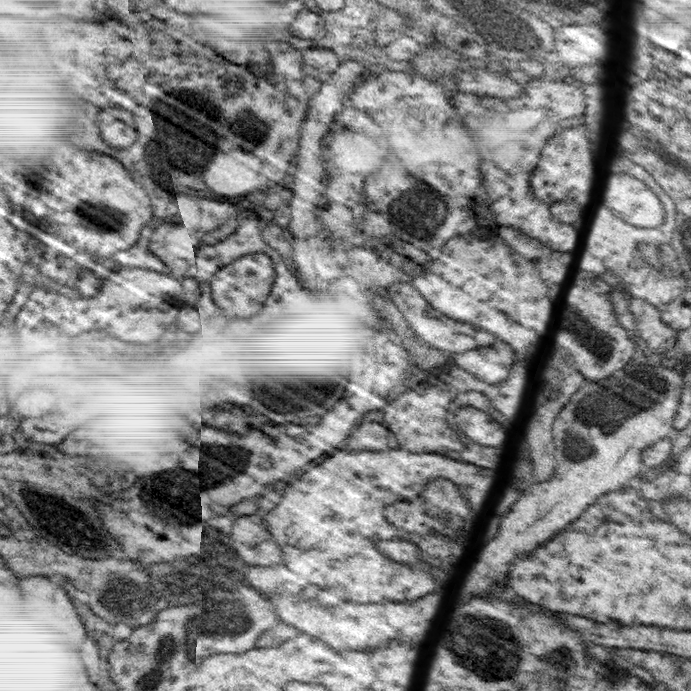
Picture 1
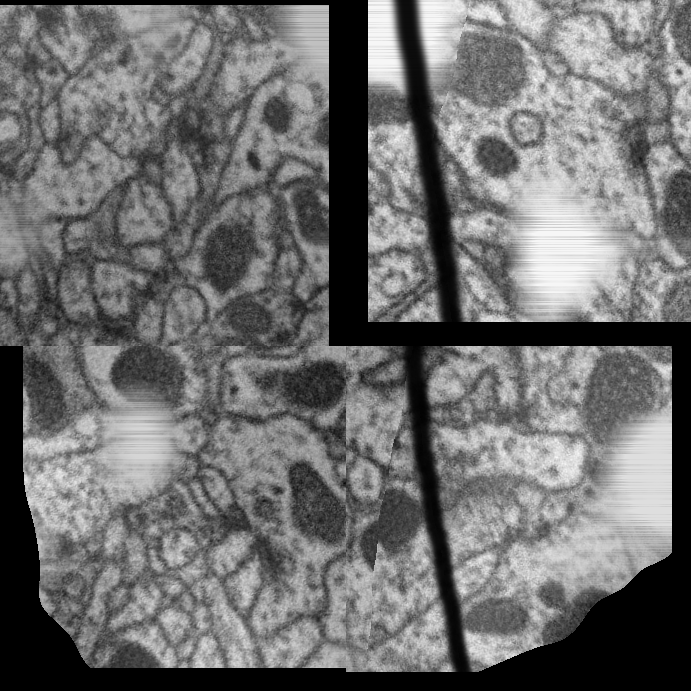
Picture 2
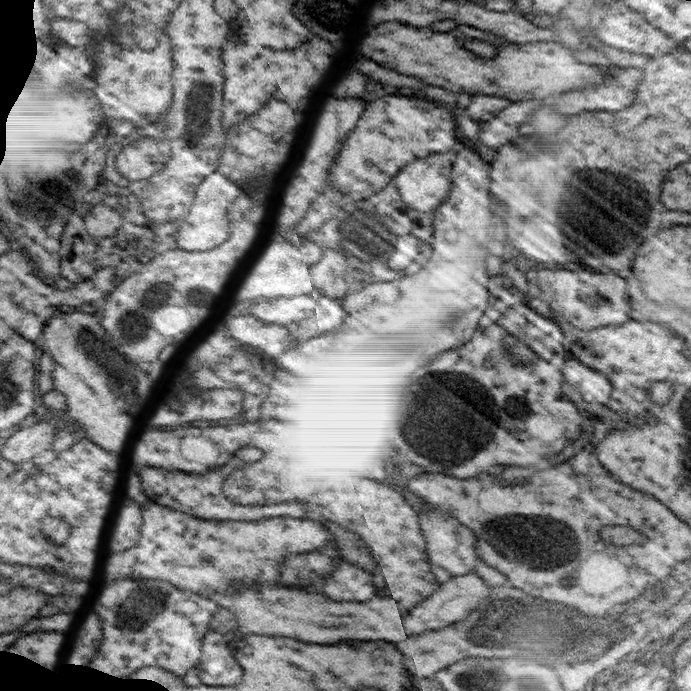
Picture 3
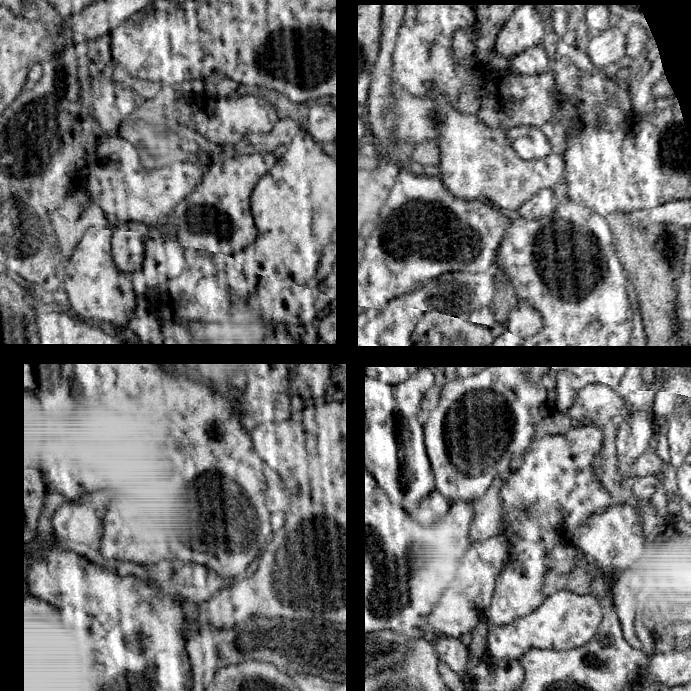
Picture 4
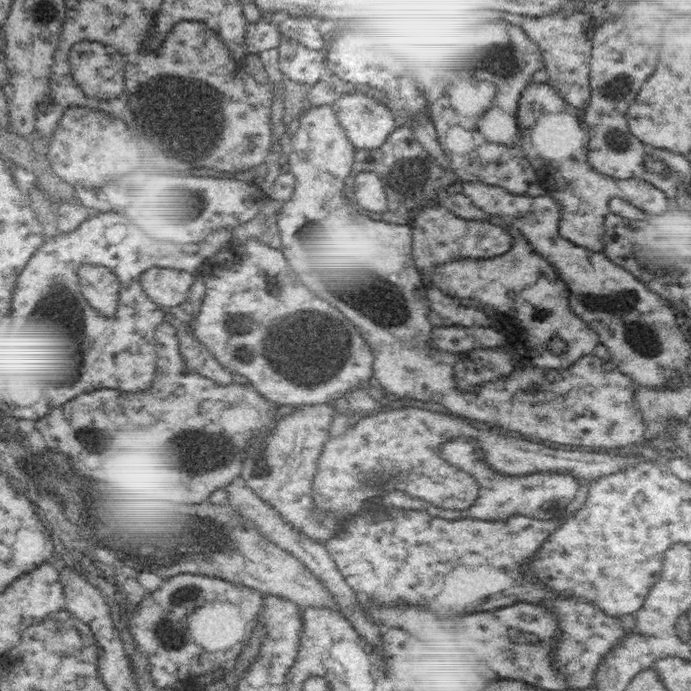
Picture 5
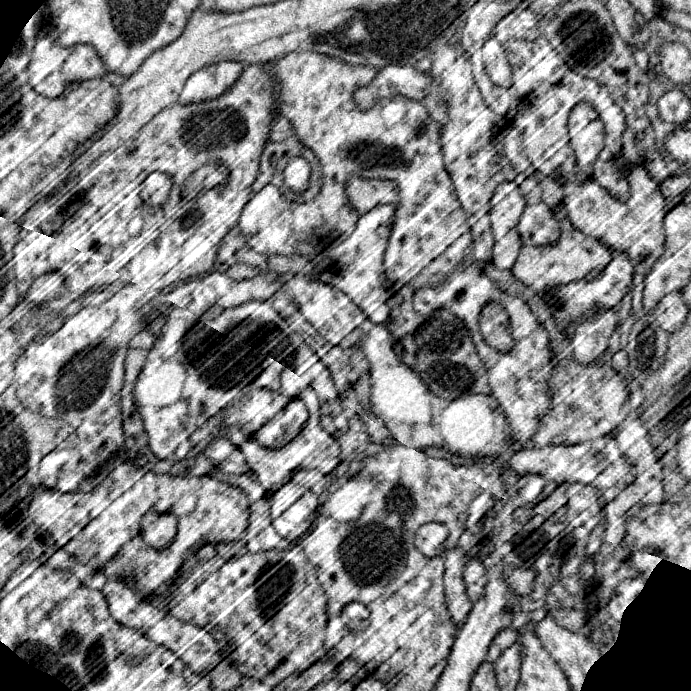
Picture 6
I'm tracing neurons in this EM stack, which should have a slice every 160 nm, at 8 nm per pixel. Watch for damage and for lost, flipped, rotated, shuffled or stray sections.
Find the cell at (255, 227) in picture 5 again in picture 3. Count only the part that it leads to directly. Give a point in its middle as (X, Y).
(502, 293)

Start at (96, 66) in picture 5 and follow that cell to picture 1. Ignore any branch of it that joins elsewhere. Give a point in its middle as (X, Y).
(117, 126)

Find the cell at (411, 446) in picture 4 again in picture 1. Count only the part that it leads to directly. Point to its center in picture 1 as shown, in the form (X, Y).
(435, 327)

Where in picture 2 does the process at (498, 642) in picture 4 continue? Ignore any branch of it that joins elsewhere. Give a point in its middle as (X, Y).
(110, 93)

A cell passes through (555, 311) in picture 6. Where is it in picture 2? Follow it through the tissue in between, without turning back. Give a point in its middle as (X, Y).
(50, 232)

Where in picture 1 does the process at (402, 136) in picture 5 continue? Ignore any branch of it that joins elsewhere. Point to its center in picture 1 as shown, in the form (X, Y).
(404, 212)

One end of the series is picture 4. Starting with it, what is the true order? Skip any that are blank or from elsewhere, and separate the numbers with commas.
4, 2, 6, 1, 3, 5

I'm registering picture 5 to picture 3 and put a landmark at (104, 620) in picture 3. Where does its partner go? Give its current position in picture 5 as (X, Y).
(575, 642)

